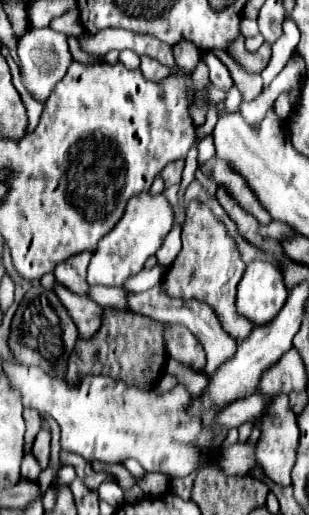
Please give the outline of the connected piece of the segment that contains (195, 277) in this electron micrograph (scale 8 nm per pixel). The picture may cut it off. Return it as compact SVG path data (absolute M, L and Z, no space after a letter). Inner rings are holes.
M190 201L186 205L186 219L182 223L182 251L162 279L162 287L168 297L196 299L208 303L218 315L224 329L234 329L229 333L236 339L246 339L254 329L254 323L250 319L244 319L236 311L236 287L244 275L244 269L246 265L240 259L236 241L228 233L226 225L214 217L208 205L200 201Z

